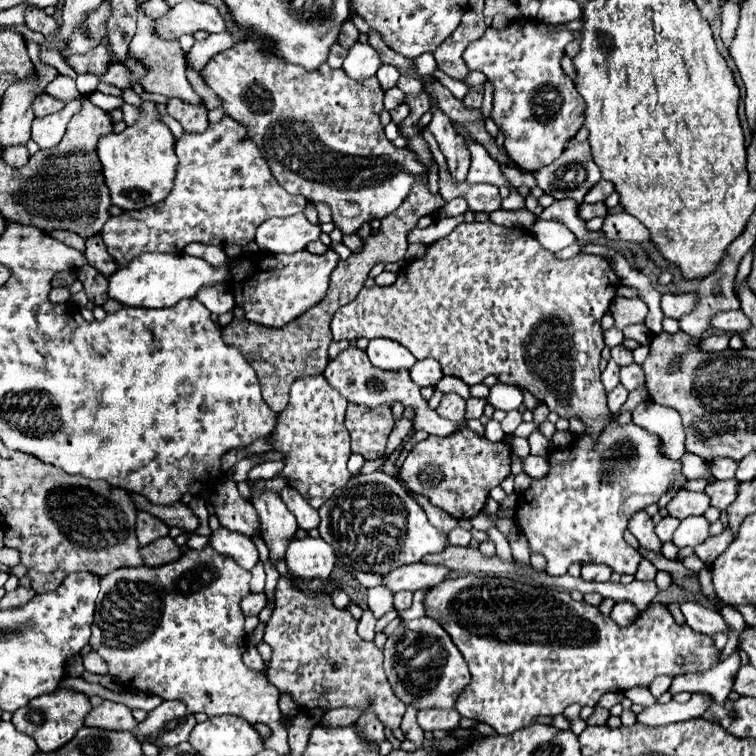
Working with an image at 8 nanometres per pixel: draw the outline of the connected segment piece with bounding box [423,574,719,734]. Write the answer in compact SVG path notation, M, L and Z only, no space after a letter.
M467 574L463 578L445 580L437 588L431 588L425 594L425 602L423 604L427 608L427 616L431 616L439 624L443 624L445 632L451 636L453 644L459 648L459 652L463 654L463 658L469 664L471 682L467 684L465 692L461 692L461 696L457 698L455 710L463 718L473 718L473 720L489 724L497 734L511 734L515 730L531 726L531 724L535 724L535 718L539 718L539 716L559 716L559 714L563 714L563 710L569 704L575 704L575 702L581 704L581 706L597 706L599 696L603 696L605 692L625 692L625 690L629 690L633 686L649 686L653 682L653 678L659 676L659 674L667 674L667 676L675 678L675 676L681 676L681 674L687 674L687 672L703 672L707 668L713 668L717 664L717 656L719 656L719 650L715 648L711 636L699 634L699 632L691 630L687 624L679 626L673 620L673 616L667 612L667 608L663 604L659 604L659 602L651 604L643 614L639 614L633 624L621 628L609 616L603 616L595 606L585 604L585 602L575 602L569 596L569 592L559 592L559 590L551 590L551 588L543 588L543 586L529 586L529 584L523 584L519 580L511 580L511 578L503 578L503 576Z

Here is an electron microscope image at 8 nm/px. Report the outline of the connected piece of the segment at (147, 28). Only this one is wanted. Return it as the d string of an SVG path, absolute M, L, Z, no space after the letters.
M139 10L139 20L137 20L137 34L133 36L131 44L129 44L129 58L141 62L147 68L147 74L139 80L141 86L147 92L155 92L155 94L165 94L169 98L179 98L185 100L187 104L197 104L201 106L203 100L197 96L197 92L193 90L193 86L189 84L187 76L185 76L185 56L179 48L179 40L161 40L155 30L153 30L155 20L147 18L145 14L141 14Z

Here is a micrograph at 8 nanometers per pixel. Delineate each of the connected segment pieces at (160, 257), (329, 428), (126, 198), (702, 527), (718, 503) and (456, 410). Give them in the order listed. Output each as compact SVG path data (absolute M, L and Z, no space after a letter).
M185 252L179 254L141 254L135 256L127 266L121 266L117 272L109 276L107 296L117 300L123 306L135 308L169 308L183 298L193 298L201 286L229 282L229 262L213 268L201 258L189 256Z
M323 374L299 378L291 386L289 406L279 414L273 434L267 436L275 450L285 454L281 476L285 476L289 486L301 492L313 508L321 508L321 504L325 504L325 500L351 478L347 470L351 448L349 432L345 428L345 408L347 400L329 386Z
M144 101L139 120L127 126L123 132L111 132L99 138L99 160L103 164L103 176L111 190L111 200L121 210L141 210L157 204L169 196L177 172L175 138L171 130L161 122L154 101Z
M689 516L681 520L679 528L675 530L673 544L677 548L685 548L685 546L695 548L703 540L707 540L707 536L709 536L709 522L703 516Z
M717 480L709 488L705 488L703 492L711 498L711 506L723 512L737 498L737 486L739 486L737 480L725 480L725 482Z
M443 394L441 402L439 402L439 408L437 408L437 414L441 418L447 418L447 420L465 420L463 418L465 400L457 394Z

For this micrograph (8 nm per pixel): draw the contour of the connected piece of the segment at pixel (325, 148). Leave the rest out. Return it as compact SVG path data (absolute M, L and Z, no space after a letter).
M253 36L233 48L215 54L201 70L209 88L223 100L225 112L247 128L249 138L257 144L263 158L269 162L275 180L289 192L299 194L309 202L325 202L333 212L333 222L343 234L355 234L361 224L381 220L395 212L409 188L421 180L423 168L409 148L395 148L383 134L379 112L383 110L383 90L379 80L367 78L357 82L345 70L333 70L323 64L315 72L287 64L273 52L265 52L267 42Z

